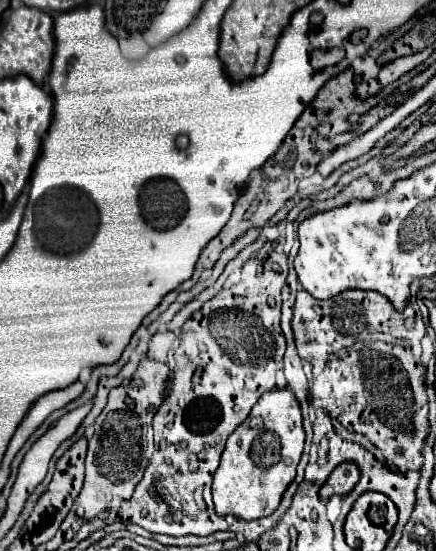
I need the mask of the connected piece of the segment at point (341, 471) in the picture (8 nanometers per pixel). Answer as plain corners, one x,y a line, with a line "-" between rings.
351,462
339,464
331,472
331,476
325,480
325,484
321,486
319,498
323,498
323,500
329,500
333,496
343,498
343,494
349,494
357,482
359,482
359,468

